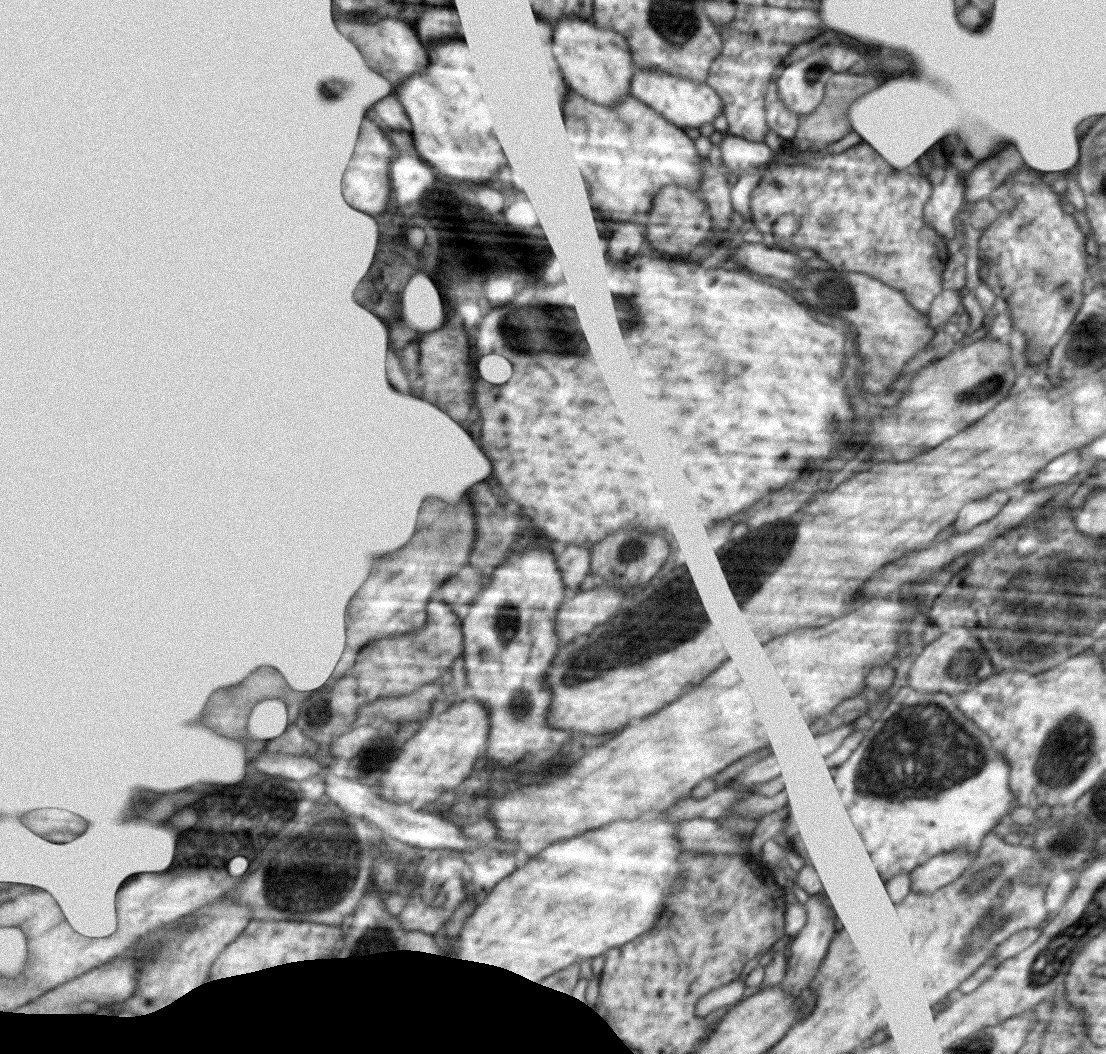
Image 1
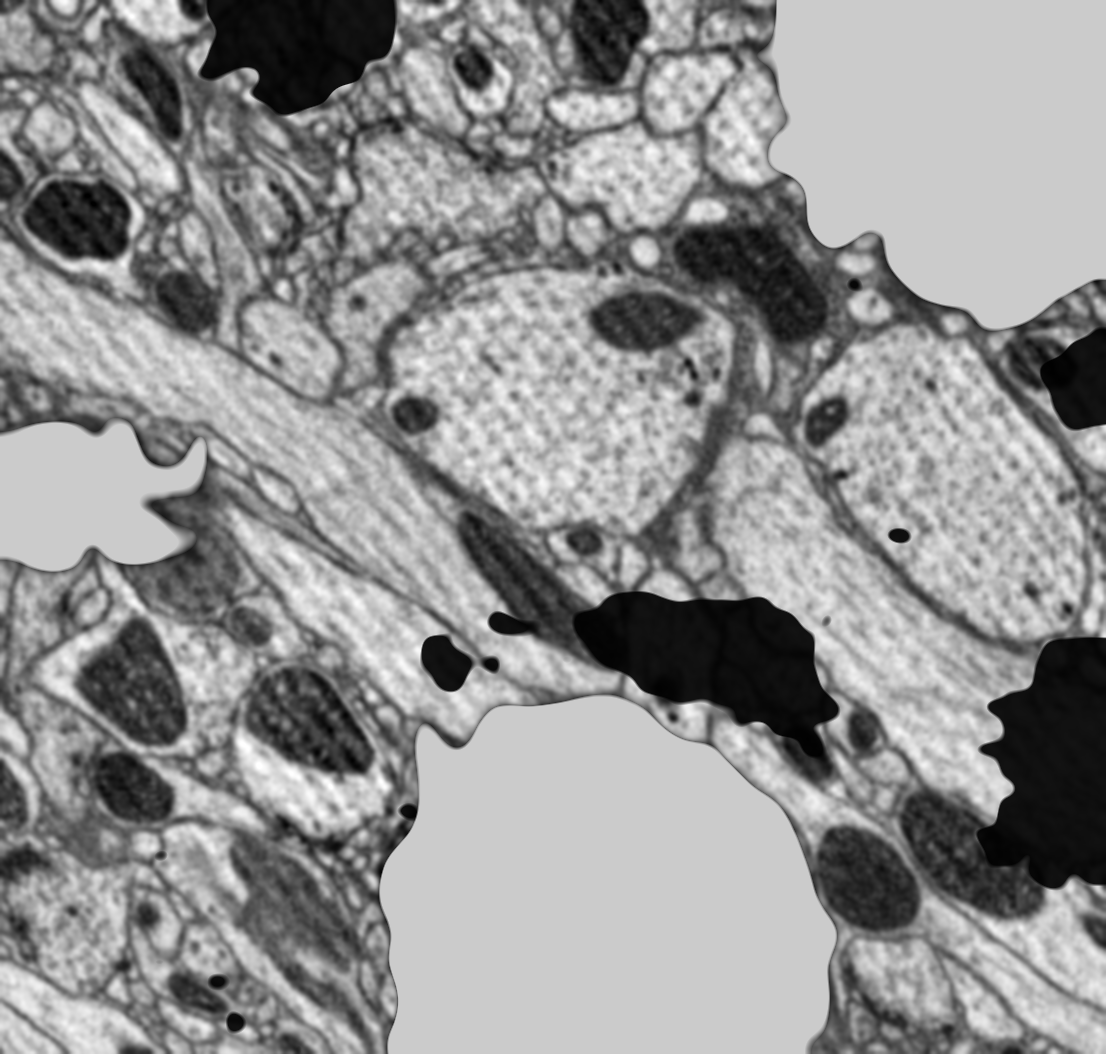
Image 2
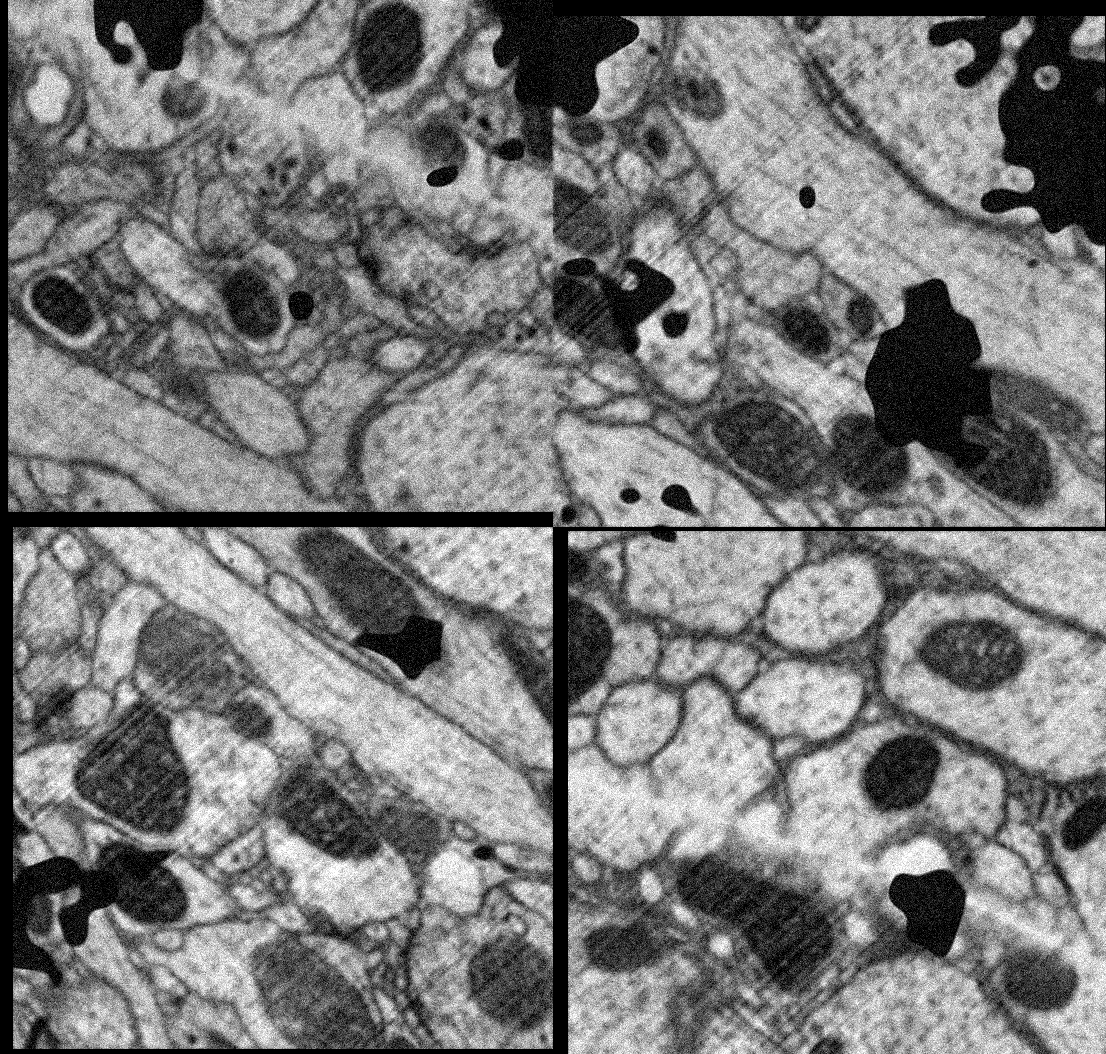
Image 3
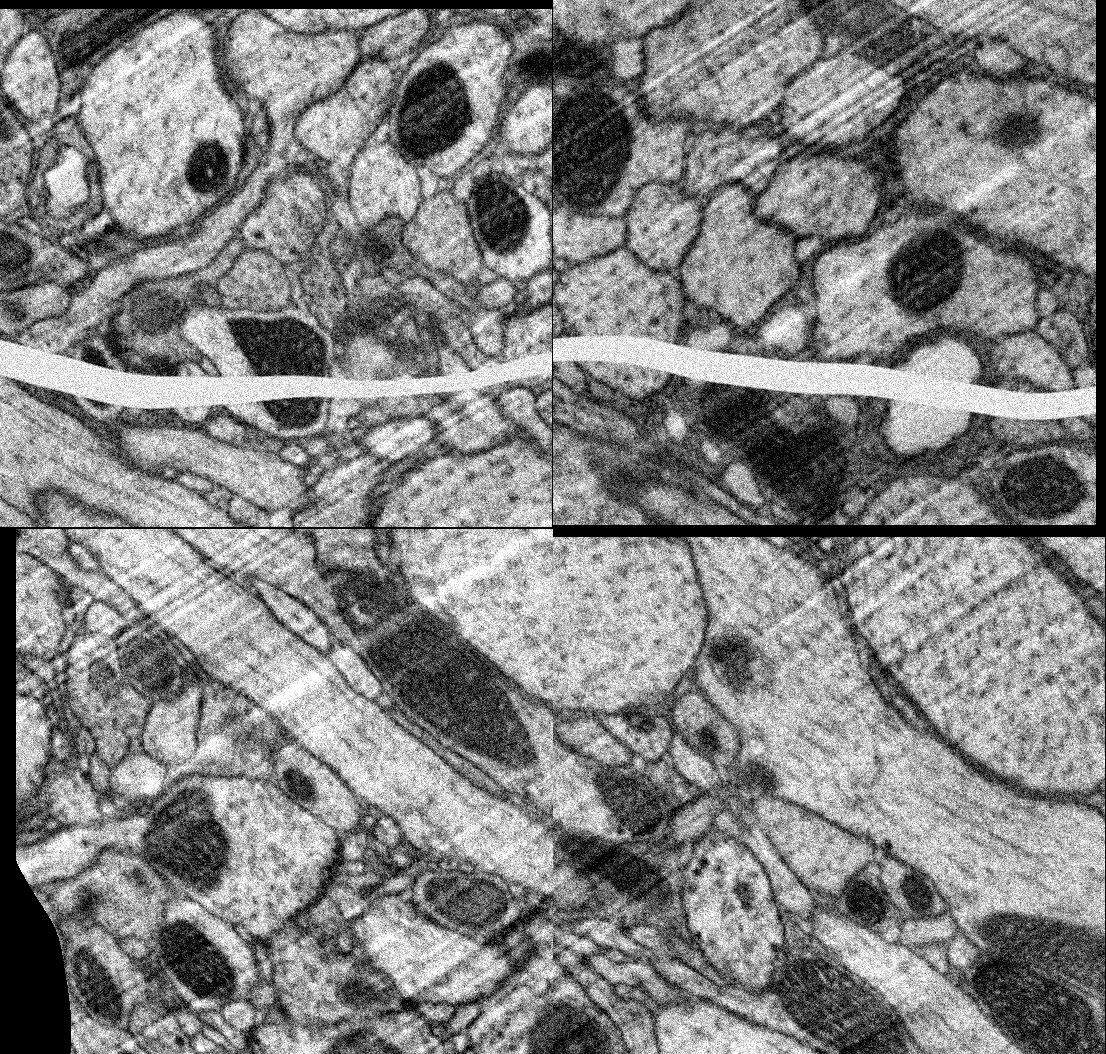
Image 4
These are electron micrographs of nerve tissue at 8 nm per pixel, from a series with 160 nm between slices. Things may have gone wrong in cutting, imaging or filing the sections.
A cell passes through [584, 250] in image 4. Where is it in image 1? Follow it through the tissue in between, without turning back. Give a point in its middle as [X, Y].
[685, 104]

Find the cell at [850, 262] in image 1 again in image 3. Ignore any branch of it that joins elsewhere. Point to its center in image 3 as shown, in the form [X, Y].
[472, 287]

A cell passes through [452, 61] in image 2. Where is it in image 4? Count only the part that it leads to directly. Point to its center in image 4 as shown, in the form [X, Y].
[513, 232]

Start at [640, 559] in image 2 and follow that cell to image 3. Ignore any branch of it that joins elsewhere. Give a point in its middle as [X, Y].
[633, 171]

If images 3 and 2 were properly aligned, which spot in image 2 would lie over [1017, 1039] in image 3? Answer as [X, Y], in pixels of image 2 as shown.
[1012, 428]

